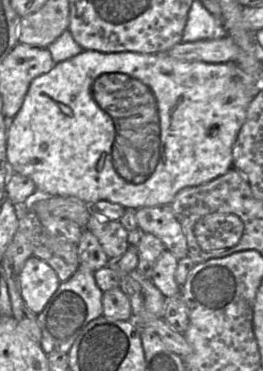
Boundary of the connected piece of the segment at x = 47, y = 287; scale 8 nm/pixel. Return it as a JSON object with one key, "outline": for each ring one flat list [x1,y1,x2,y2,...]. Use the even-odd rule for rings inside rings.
{"outline":[[31,256,20,272,21,297,31,312,38,315,60,285,55,270,44,260]]}

